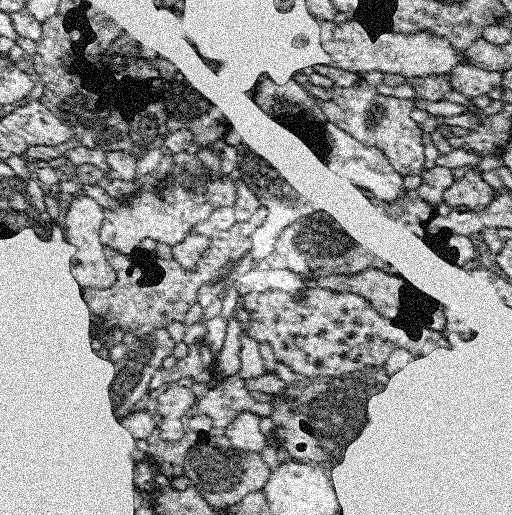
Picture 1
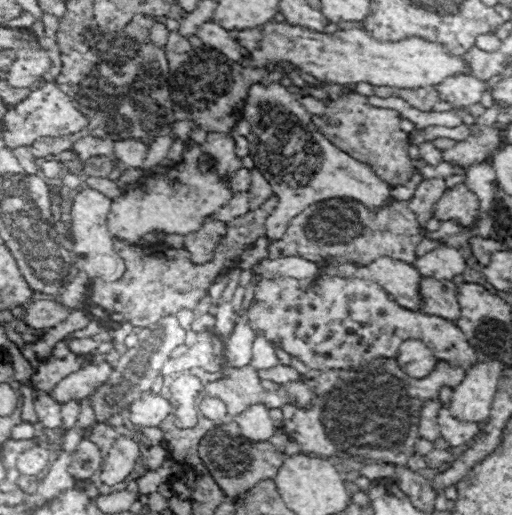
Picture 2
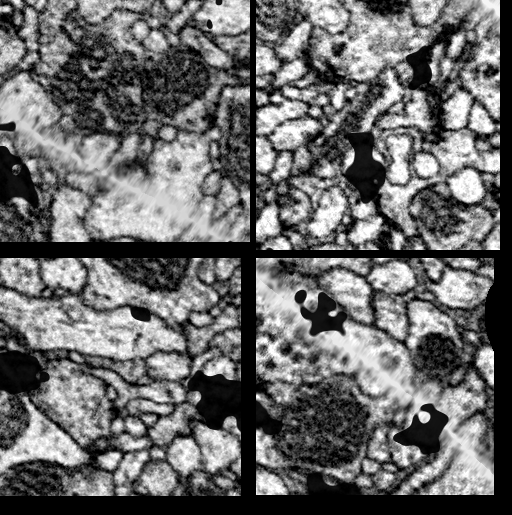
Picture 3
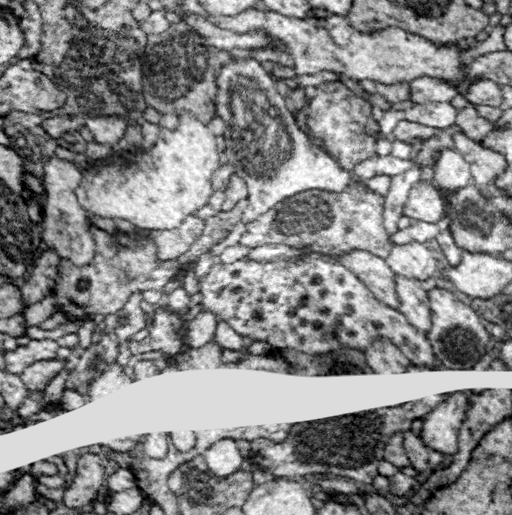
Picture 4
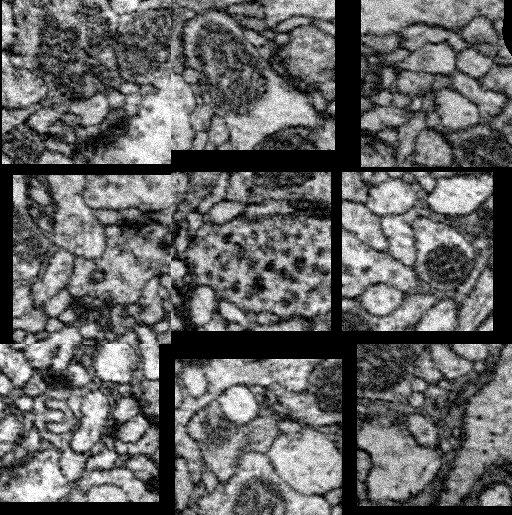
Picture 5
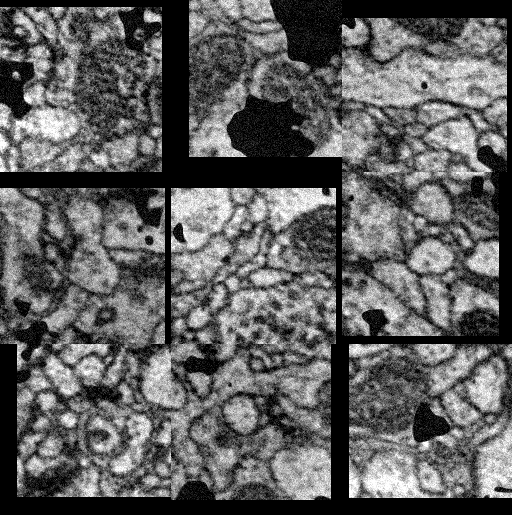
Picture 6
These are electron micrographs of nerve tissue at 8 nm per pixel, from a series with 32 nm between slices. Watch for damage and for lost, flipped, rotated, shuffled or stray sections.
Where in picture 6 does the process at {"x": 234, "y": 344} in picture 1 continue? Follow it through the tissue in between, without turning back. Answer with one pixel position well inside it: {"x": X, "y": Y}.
{"x": 225, "y": 344}

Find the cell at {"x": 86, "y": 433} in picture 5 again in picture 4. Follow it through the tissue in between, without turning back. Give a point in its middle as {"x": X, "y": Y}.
{"x": 91, "y": 472}

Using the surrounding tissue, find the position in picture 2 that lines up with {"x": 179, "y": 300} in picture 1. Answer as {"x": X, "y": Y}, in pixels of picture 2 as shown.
{"x": 189, "y": 289}

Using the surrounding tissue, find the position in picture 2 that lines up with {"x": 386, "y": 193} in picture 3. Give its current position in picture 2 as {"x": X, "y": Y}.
{"x": 175, "y": 437}

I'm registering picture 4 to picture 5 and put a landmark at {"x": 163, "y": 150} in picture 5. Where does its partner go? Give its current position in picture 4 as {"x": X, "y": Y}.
{"x": 175, "y": 188}

